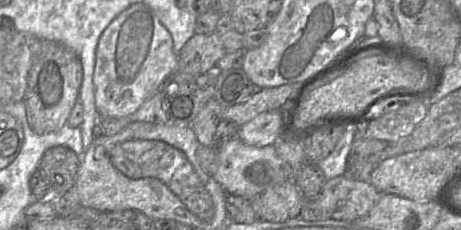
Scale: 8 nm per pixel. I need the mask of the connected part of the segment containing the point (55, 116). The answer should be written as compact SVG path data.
M42 40L34 56L24 95L26 116L31 130L38 135L59 131L79 100L83 68L79 57L70 49L51 40Z

